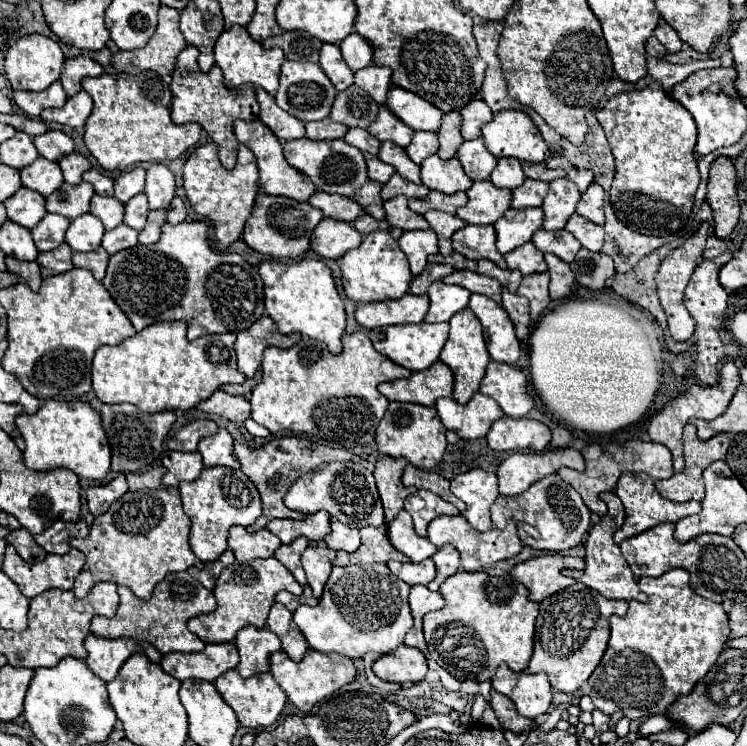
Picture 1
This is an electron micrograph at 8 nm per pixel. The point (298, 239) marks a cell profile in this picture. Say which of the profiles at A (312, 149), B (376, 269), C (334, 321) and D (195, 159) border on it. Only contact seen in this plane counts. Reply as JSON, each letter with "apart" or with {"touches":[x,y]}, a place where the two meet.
{"A":"apart","B":"apart","C":{"touches":[285,259]},"D":{"touches":[250,215]}}

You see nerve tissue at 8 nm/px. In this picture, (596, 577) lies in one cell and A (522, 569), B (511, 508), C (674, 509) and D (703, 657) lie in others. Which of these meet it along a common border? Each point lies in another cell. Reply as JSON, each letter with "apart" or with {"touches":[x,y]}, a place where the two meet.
{"A":{"touches":[567,576]},"B":{"touches":[586,533]},"C":{"touches":[623,520]},"D":{"touches":[642,592]}}

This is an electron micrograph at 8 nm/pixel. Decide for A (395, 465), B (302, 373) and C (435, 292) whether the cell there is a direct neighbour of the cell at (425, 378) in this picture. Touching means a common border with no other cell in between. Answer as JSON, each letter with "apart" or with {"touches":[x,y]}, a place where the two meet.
{"A":"apart","B":{"touches":[390,381]},"C":"apart"}

